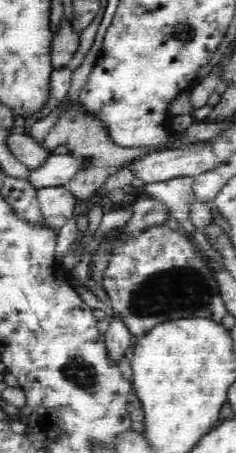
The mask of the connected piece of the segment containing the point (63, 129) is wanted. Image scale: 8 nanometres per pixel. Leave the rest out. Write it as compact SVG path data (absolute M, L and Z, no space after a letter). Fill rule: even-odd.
M67 94L65 101L63 101L63 107L61 107L61 113L59 113L59 121L45 135L42 147L52 151L59 147L59 145L65 145L70 156L75 161L80 161L78 170L64 185L64 188L68 189L75 196L75 199L87 200L95 196L99 186L106 181L107 177L115 175L125 165L131 165L133 161L137 161L141 157L147 157L149 153L175 149L179 137L181 137L179 133L174 133L171 139L167 139L167 141L153 147L127 148L117 145L113 142L113 138L111 138L108 126L104 123L104 120L93 112L87 112L85 106L79 102L79 99L75 103L71 103L71 99L69 99Z

